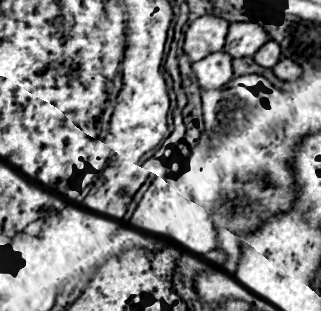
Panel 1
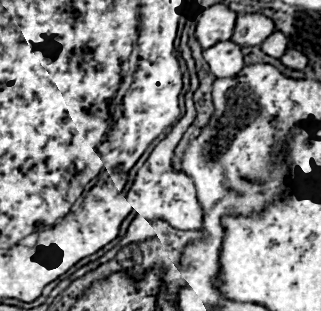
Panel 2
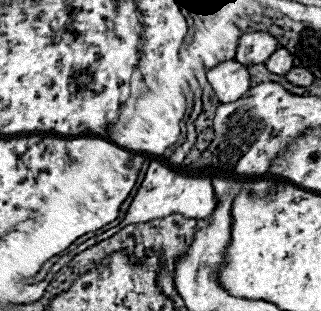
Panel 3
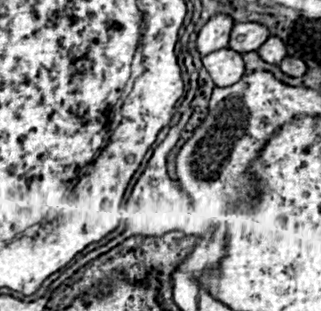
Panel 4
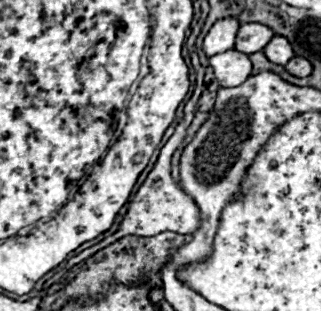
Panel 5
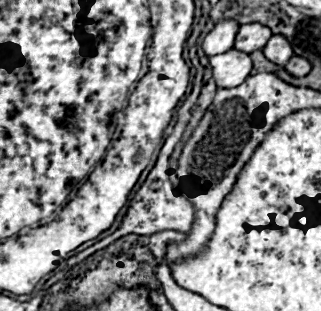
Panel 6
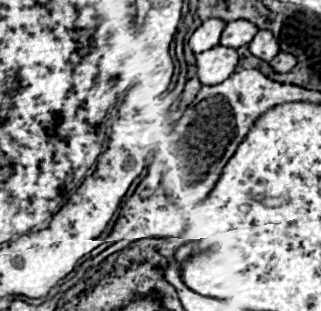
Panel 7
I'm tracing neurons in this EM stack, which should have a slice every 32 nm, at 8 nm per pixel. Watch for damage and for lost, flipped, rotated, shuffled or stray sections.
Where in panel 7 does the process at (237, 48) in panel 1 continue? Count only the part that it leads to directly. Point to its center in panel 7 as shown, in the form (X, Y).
(237, 35)

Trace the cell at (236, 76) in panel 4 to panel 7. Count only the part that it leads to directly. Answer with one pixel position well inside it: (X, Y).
(215, 66)

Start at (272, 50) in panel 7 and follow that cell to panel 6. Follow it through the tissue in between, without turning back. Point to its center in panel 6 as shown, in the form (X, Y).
(279, 50)

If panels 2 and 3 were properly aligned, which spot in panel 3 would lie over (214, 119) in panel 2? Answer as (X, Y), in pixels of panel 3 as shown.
(217, 146)

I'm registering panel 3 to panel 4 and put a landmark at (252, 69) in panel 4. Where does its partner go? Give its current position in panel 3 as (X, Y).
(258, 80)

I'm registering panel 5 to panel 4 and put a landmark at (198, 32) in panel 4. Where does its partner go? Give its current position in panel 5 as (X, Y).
(205, 32)

